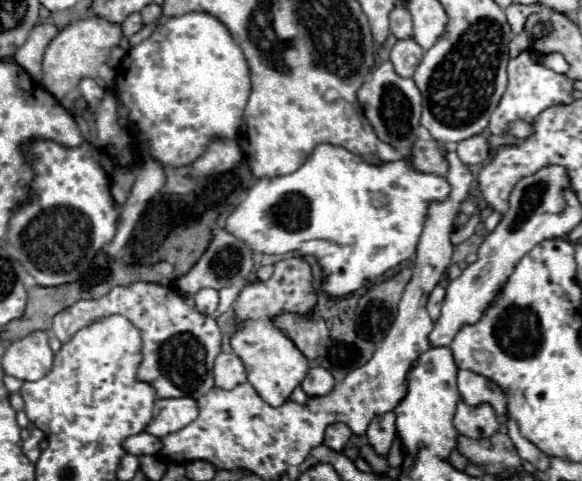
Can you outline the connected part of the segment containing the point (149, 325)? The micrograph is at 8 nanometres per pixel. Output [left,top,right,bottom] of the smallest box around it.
[53,282,221,398]

